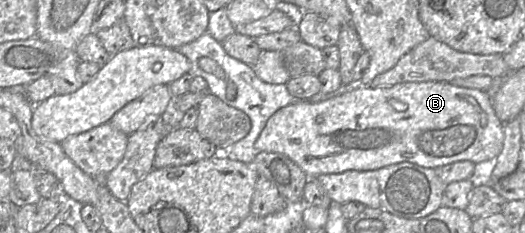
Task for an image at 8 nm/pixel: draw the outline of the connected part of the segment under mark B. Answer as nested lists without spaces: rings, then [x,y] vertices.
[[[407,82],[370,88],[356,85],[353,89],[325,101],[295,100],[277,110],[259,134],[255,148],[260,152],[280,153],[294,161],[310,179],[321,174],[349,170],[376,170],[401,162],[425,168],[439,168],[468,160],[478,166],[478,174],[500,154],[504,141],[504,123],[497,117],[490,93],[459,87],[451,82]]]

